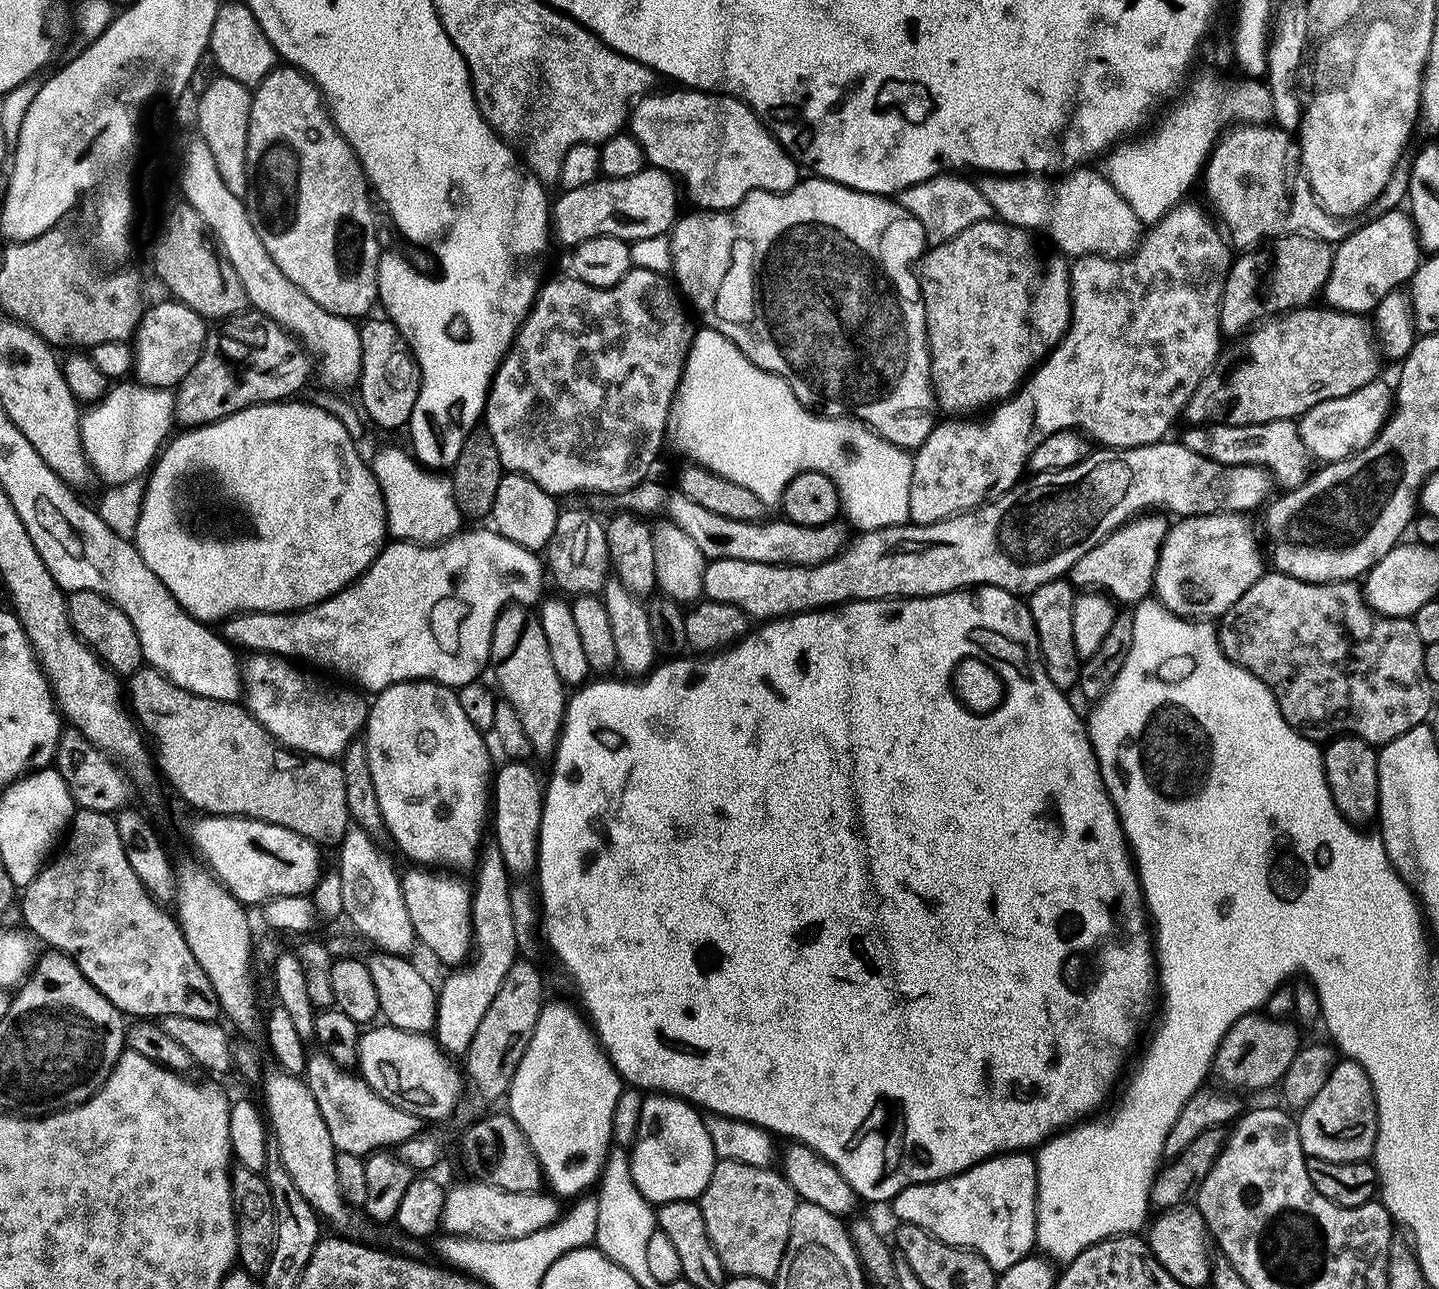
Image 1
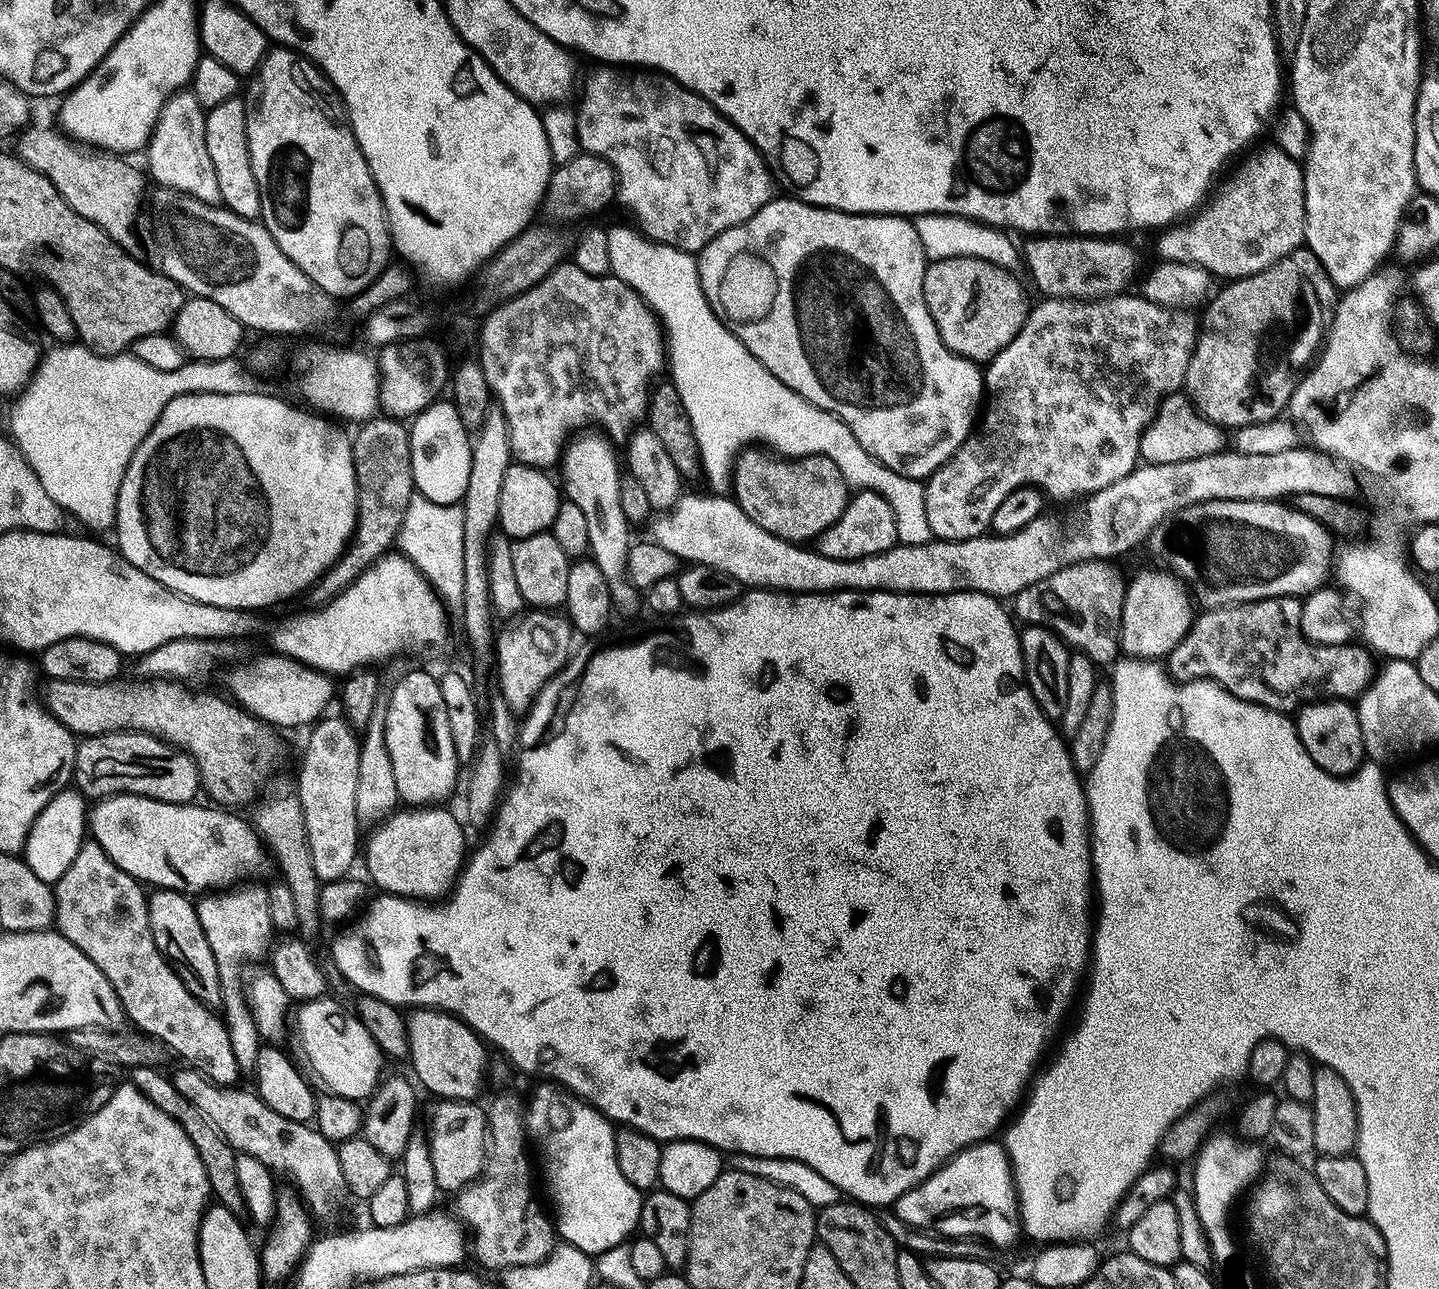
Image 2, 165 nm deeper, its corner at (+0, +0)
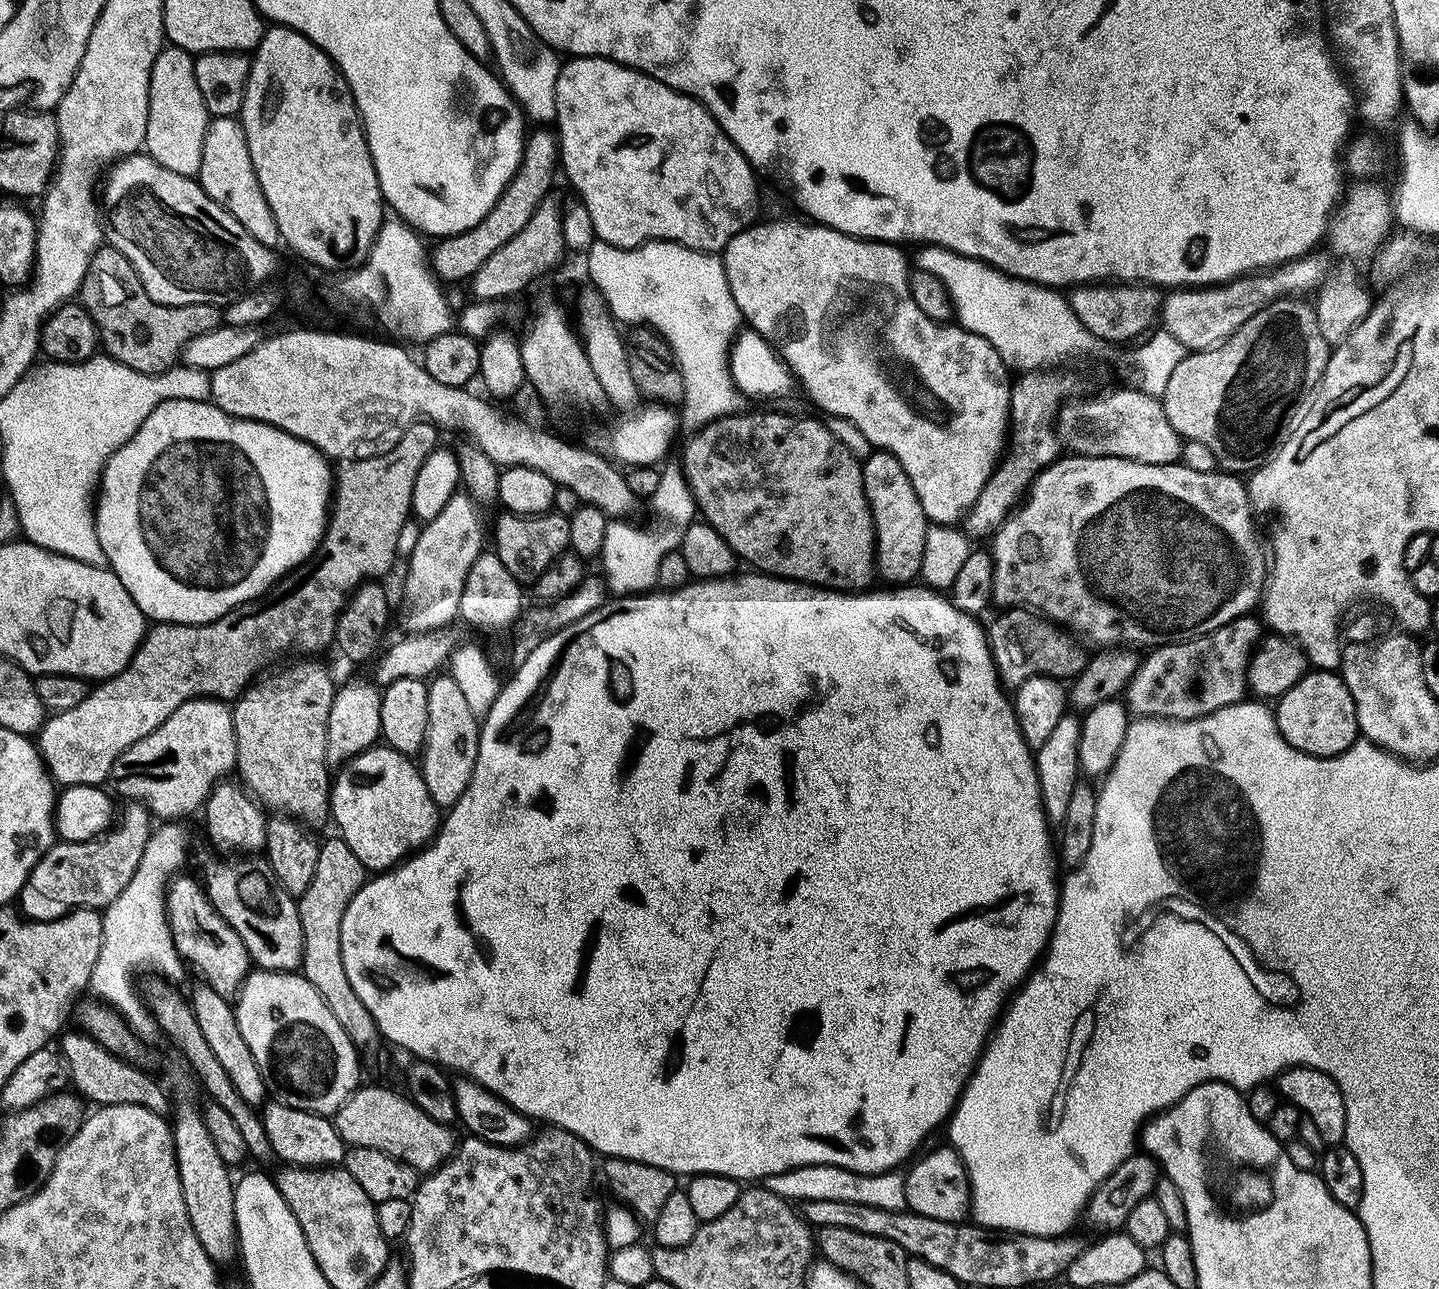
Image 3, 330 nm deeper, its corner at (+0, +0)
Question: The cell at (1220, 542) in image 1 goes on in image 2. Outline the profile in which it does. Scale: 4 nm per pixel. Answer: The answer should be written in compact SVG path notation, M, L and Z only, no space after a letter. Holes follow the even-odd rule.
M1159 567L1148 568L1127 581L1120 619L1120 650L1125 657L1159 661L1182 642L1194 619L1194 600L1177 577Z

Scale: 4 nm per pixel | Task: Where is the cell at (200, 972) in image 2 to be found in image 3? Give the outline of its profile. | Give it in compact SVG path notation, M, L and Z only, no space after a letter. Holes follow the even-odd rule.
M198 984L191 996L189 1004L192 1013L201 1027L202 1034L205 1035L206 1042L209 1043L210 1050L217 1055L218 1062L221 1063L223 1070L230 1077L230 1082L246 1103L253 1108L261 1107L268 1098L268 1091L265 1086L261 1071L258 1070L254 1056L250 1053L250 1048L242 1037L242 1032L238 1030L237 1018L233 1005L226 999L222 999L220 994L211 990L205 984Z

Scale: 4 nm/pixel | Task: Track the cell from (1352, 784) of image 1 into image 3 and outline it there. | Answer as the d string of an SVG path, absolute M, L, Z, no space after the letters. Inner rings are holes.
M1332 670L1305 671L1302 679L1294 686L1290 686L1290 690L1286 690L1286 694L1282 694L1275 701L1274 715L1282 738L1286 738L1286 742L1290 742L1294 750L1302 750L1311 756L1341 756L1361 739L1354 698L1346 686L1343 675Z

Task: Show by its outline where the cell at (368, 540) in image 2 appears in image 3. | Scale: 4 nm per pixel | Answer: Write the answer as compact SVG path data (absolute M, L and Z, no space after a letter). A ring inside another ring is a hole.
M421 418L415 424L409 424L399 433L400 436L396 440L396 445L389 452L384 452L381 456L364 456L361 460L352 460L348 458L343 461L344 464L340 469L335 469L334 472L334 491L330 496L330 511L327 521L324 525L324 536L320 540L320 545L315 552L304 561L298 568L292 569L287 576L277 580L263 596L248 601L247 604L239 604L237 608L231 608L226 614L222 614L217 620L210 621L209 624L165 624L157 623L155 626L149 627L144 633L144 639L140 641L139 648L132 656L131 662L124 667L117 676L113 676L110 680L97 683L95 687L89 691L86 698L82 698L82 702L78 702L78 706L74 706L65 712L57 712L49 715L38 733L38 747L40 756L44 759L44 765L48 768L48 774L52 777L57 785L67 786L100 786L111 777L112 767L118 758L118 754L122 754L122 750L126 750L130 746L134 746L134 742L138 742L138 738L146 738L146 734L150 734L150 730L158 730L158 726L162 726L162 722L166 722L166 718L170 718L170 714L174 714L174 710L178 710L178 706L182 706L182 702L187 700L195 700L198 696L210 696L213 700L222 700L225 702L235 701L244 693L244 689L249 684L253 683L269 666L275 665L276 659L279 656L284 656L287 652L296 652L292 654L320 654L324 647L331 645L336 639L336 624L339 622L340 613L344 606L348 603L349 597L353 592L365 581L379 581L392 568L392 563L398 560L396 547L398 546L398 534L402 534L402 526L409 523L412 516L412 499L414 498L414 482L418 482L418 470L422 470L422 462L426 462L426 458L431 452L436 451L438 441L436 441L438 429L435 424L429 424L427 420Z

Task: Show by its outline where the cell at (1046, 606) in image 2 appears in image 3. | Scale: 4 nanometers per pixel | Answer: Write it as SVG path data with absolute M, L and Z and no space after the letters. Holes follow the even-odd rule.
M1013 606L999 614L987 621L986 631L1001 684L1015 690L1031 676L1052 676L1068 682L1084 669L1086 655L1071 631L1023 606Z

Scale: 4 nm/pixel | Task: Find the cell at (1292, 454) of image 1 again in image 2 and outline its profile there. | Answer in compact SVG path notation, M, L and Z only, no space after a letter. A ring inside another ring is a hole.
M1183 391L1170 394L1160 401L1160 408L1140 439L1140 460L1149 464L1186 462L1206 454L1221 451L1226 444L1226 432L1221 425L1207 420Z

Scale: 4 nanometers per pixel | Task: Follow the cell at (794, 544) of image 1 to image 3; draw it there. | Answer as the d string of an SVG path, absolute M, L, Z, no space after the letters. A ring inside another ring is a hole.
M874 450L869 456L863 457L862 467L864 494L876 527L875 571L879 579L881 576L889 580L889 585L907 585L920 575L922 550L926 546L930 522L922 510L922 502L918 502L918 494L914 494L914 486L910 486L906 470L902 470L902 462L898 462L894 454Z

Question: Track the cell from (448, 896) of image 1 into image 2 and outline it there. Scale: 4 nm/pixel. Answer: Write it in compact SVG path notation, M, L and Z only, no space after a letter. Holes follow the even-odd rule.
M408 806L402 810L396 810L392 812L387 819L384 819L379 824L375 825L371 829L372 837L368 840L368 845L366 843L362 848L362 862L364 860L364 864L368 867L368 876L373 880L374 883L380 887L379 891L384 894L391 894L393 896L407 896L417 902L436 902L441 898L447 897L449 893L451 893L455 883L457 876L460 875L461 868L464 867L466 863L466 848L464 852L464 830L466 831L465 825L461 823L459 824L456 821L456 816L452 812L447 812L444 809L444 806Z

